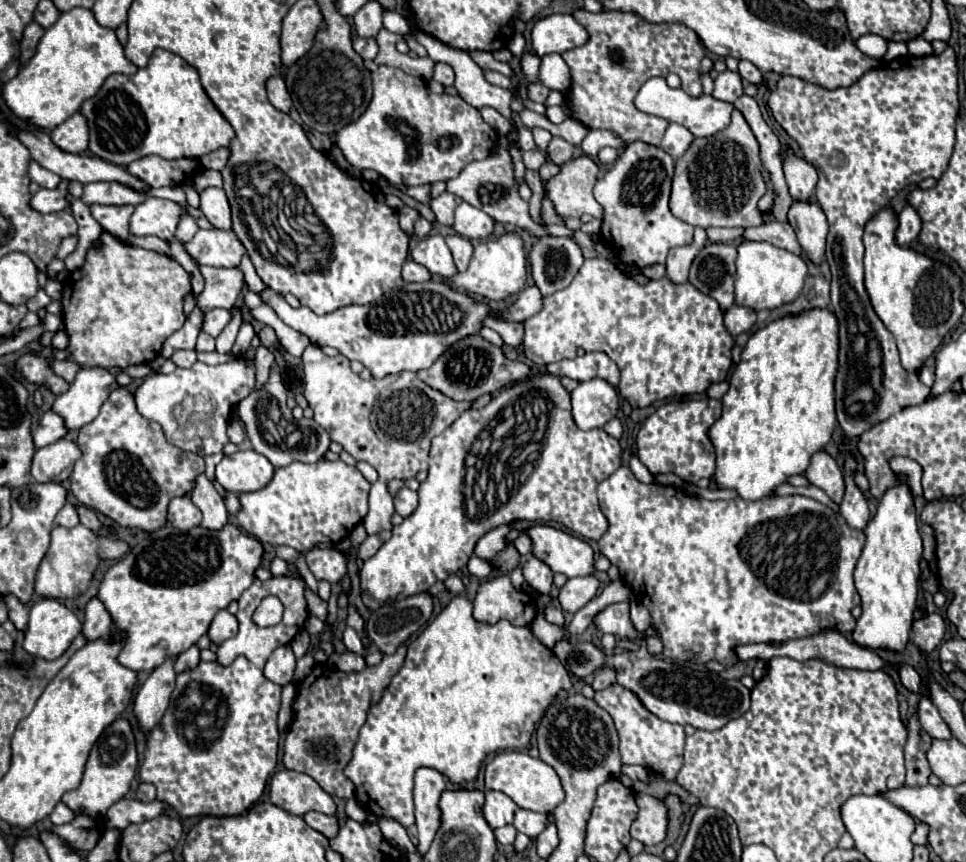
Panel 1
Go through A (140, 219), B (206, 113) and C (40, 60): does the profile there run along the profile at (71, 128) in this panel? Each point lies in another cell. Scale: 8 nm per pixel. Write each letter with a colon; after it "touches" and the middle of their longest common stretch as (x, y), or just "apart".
A: apart
B: touches (87, 128)
C: touches (64, 120)

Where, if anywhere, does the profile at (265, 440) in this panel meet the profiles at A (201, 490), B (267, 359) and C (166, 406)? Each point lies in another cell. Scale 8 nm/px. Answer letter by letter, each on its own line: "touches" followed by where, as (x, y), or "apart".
A: apart
B: touches (267, 377)
C: touches (241, 400)

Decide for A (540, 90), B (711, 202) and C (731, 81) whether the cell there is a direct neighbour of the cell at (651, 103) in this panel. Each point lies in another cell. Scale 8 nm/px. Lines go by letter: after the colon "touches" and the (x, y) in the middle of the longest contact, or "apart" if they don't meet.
A: apart
B: touches (720, 130)
C: touches (721, 100)

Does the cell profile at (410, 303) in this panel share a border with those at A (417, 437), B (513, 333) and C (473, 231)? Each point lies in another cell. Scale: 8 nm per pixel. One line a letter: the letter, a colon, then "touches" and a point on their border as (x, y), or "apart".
A: touches (394, 374)
B: touches (483, 318)
C: apart

